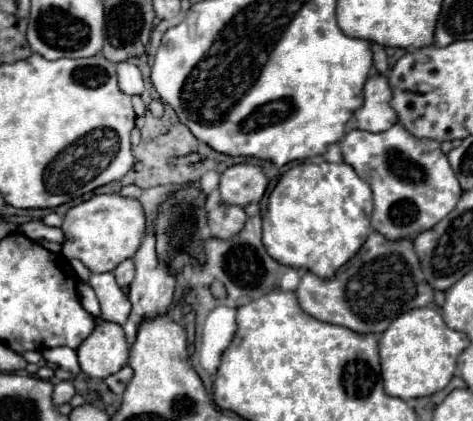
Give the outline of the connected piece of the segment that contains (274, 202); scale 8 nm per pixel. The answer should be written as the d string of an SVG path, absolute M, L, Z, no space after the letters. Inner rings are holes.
M299 163L281 175L269 195L263 245L275 261L329 279L365 243L371 229L371 209L371 185L359 179L351 165Z

